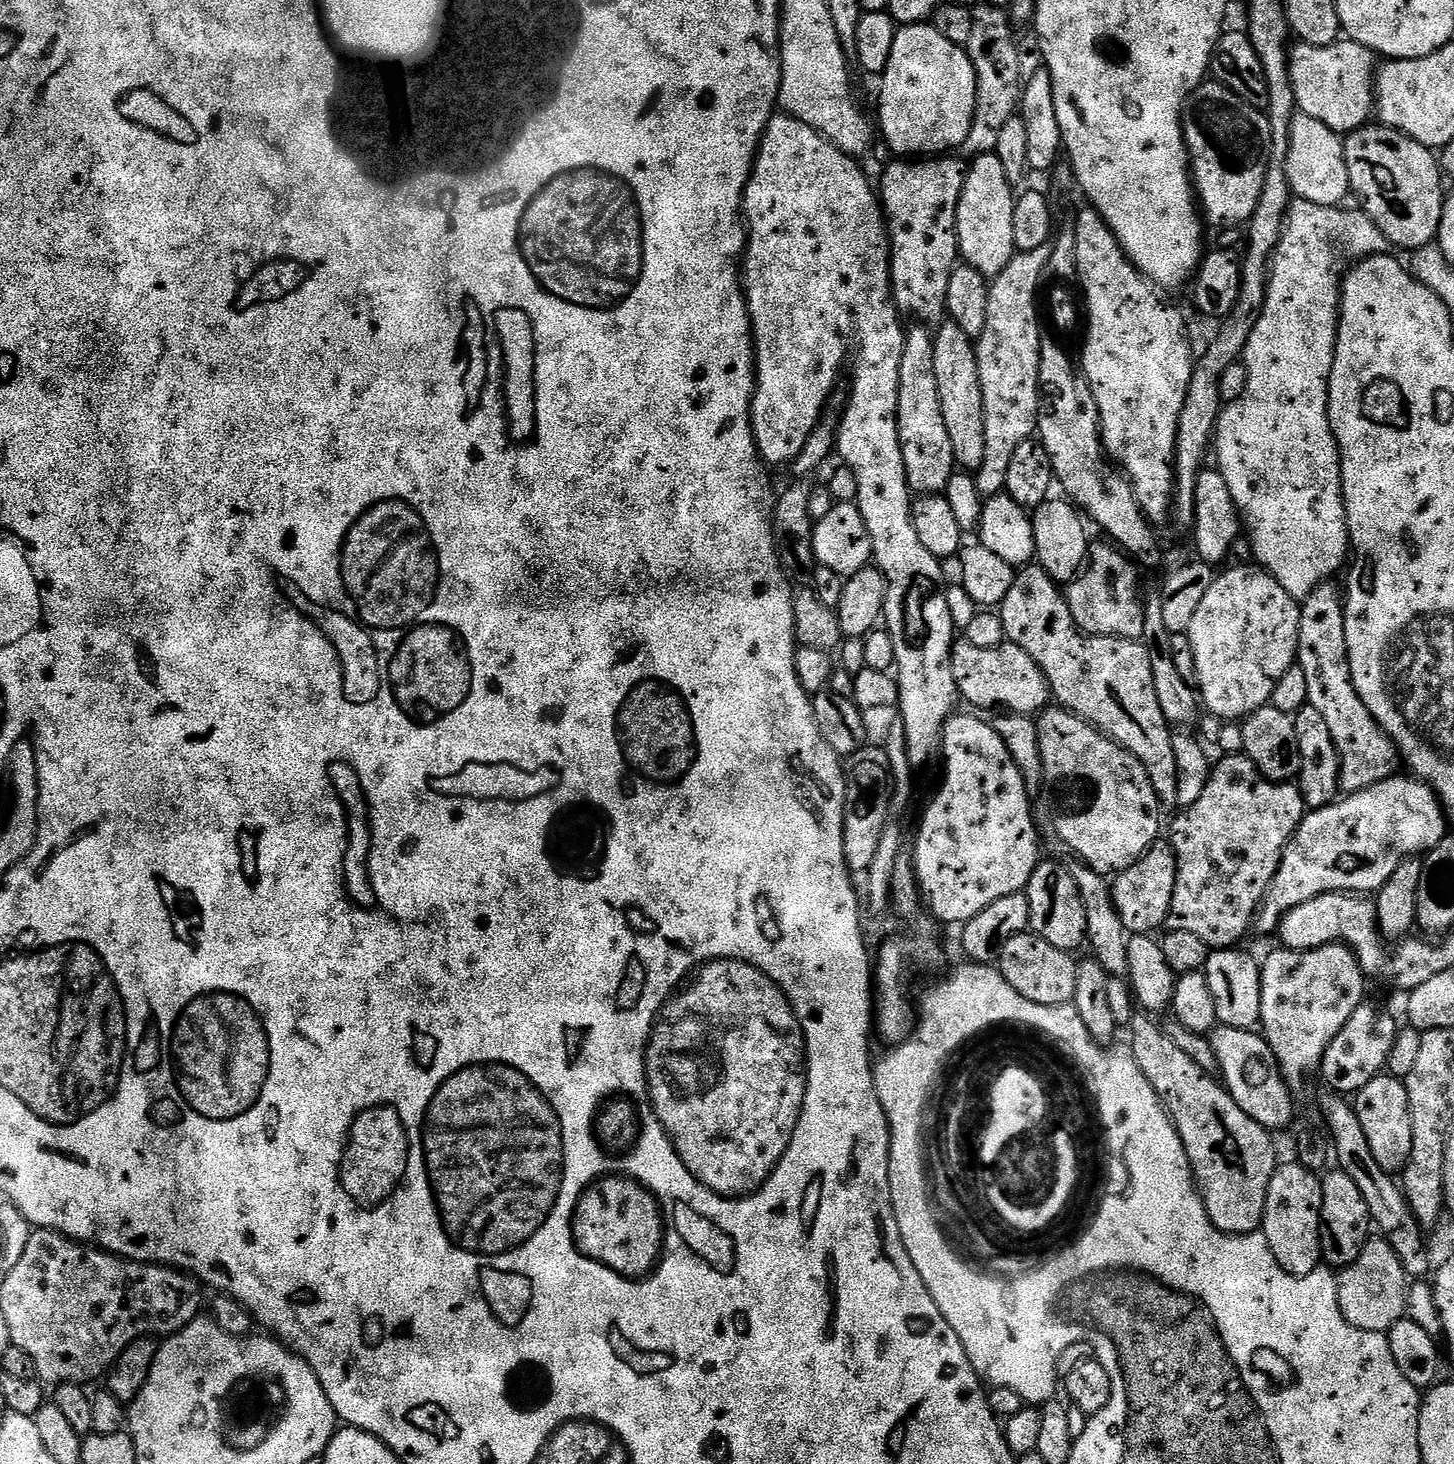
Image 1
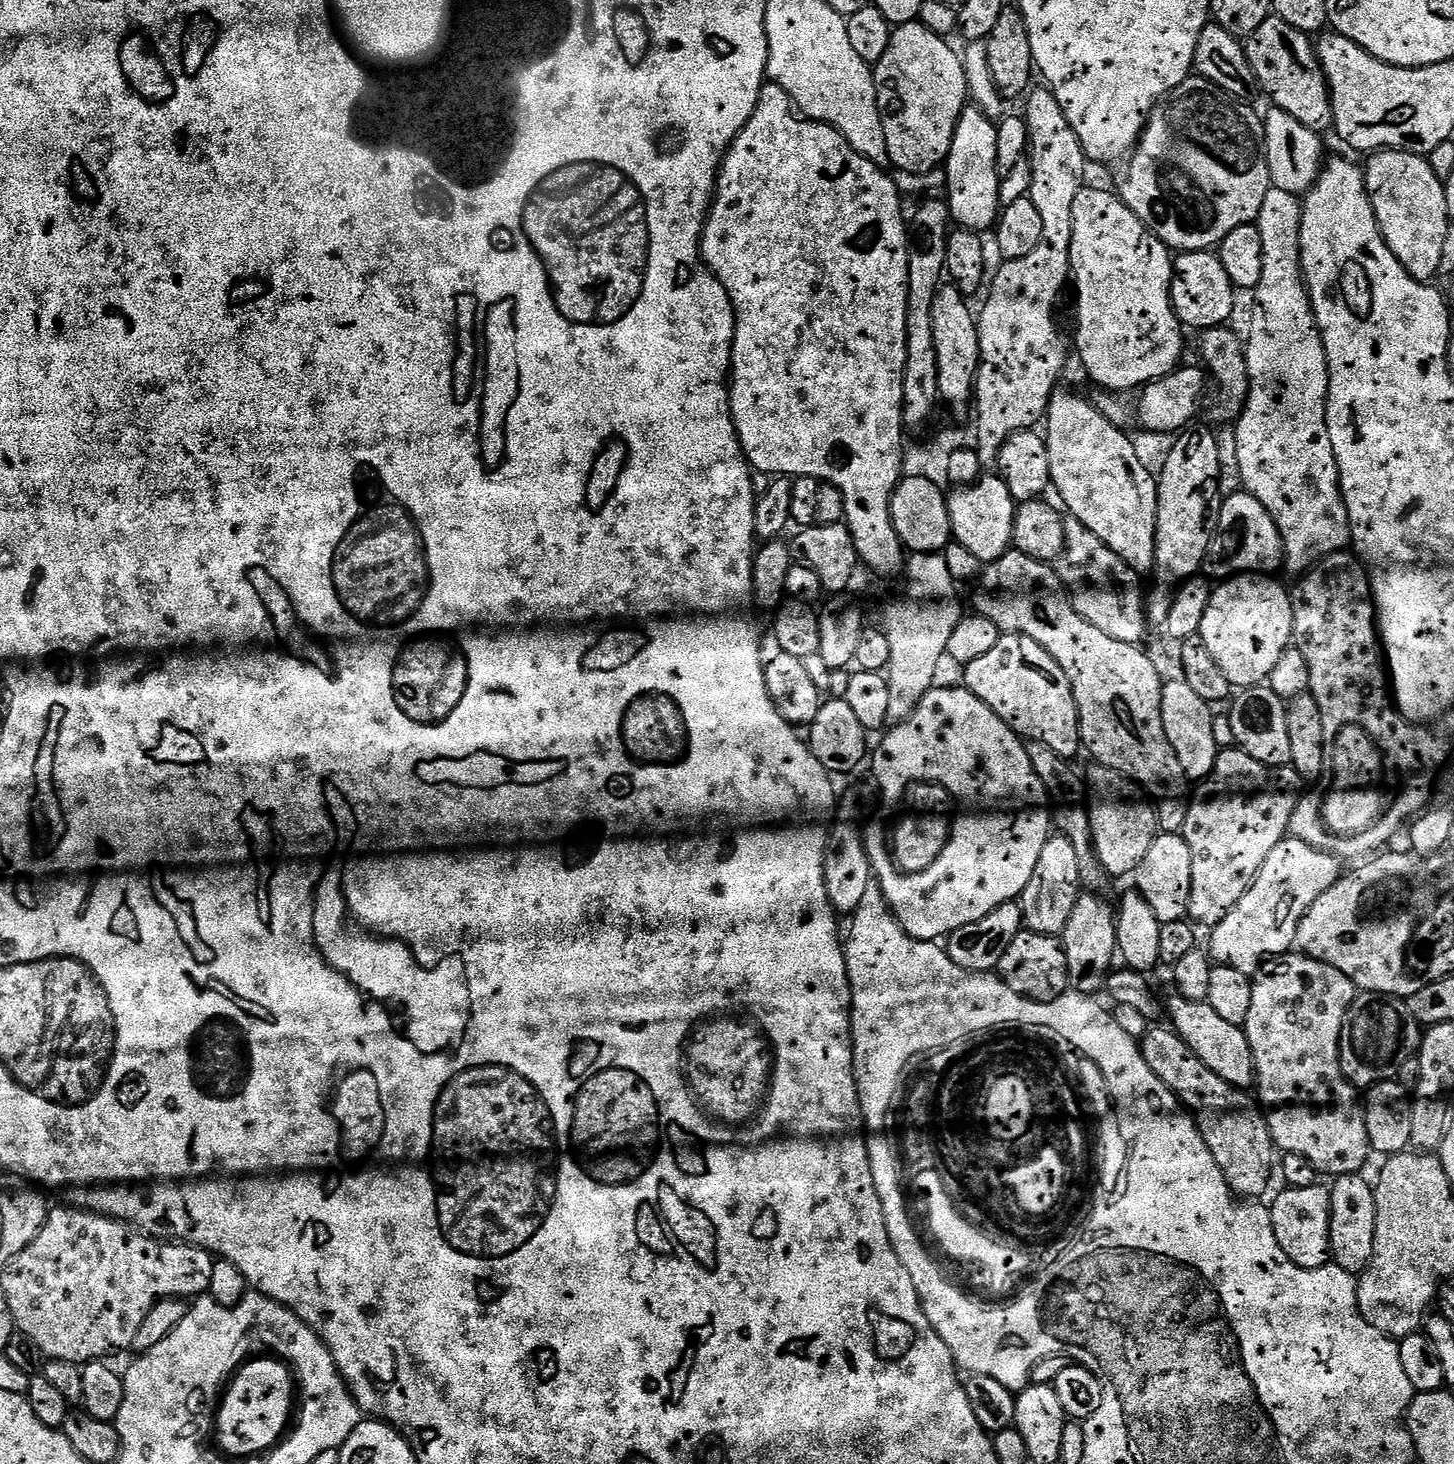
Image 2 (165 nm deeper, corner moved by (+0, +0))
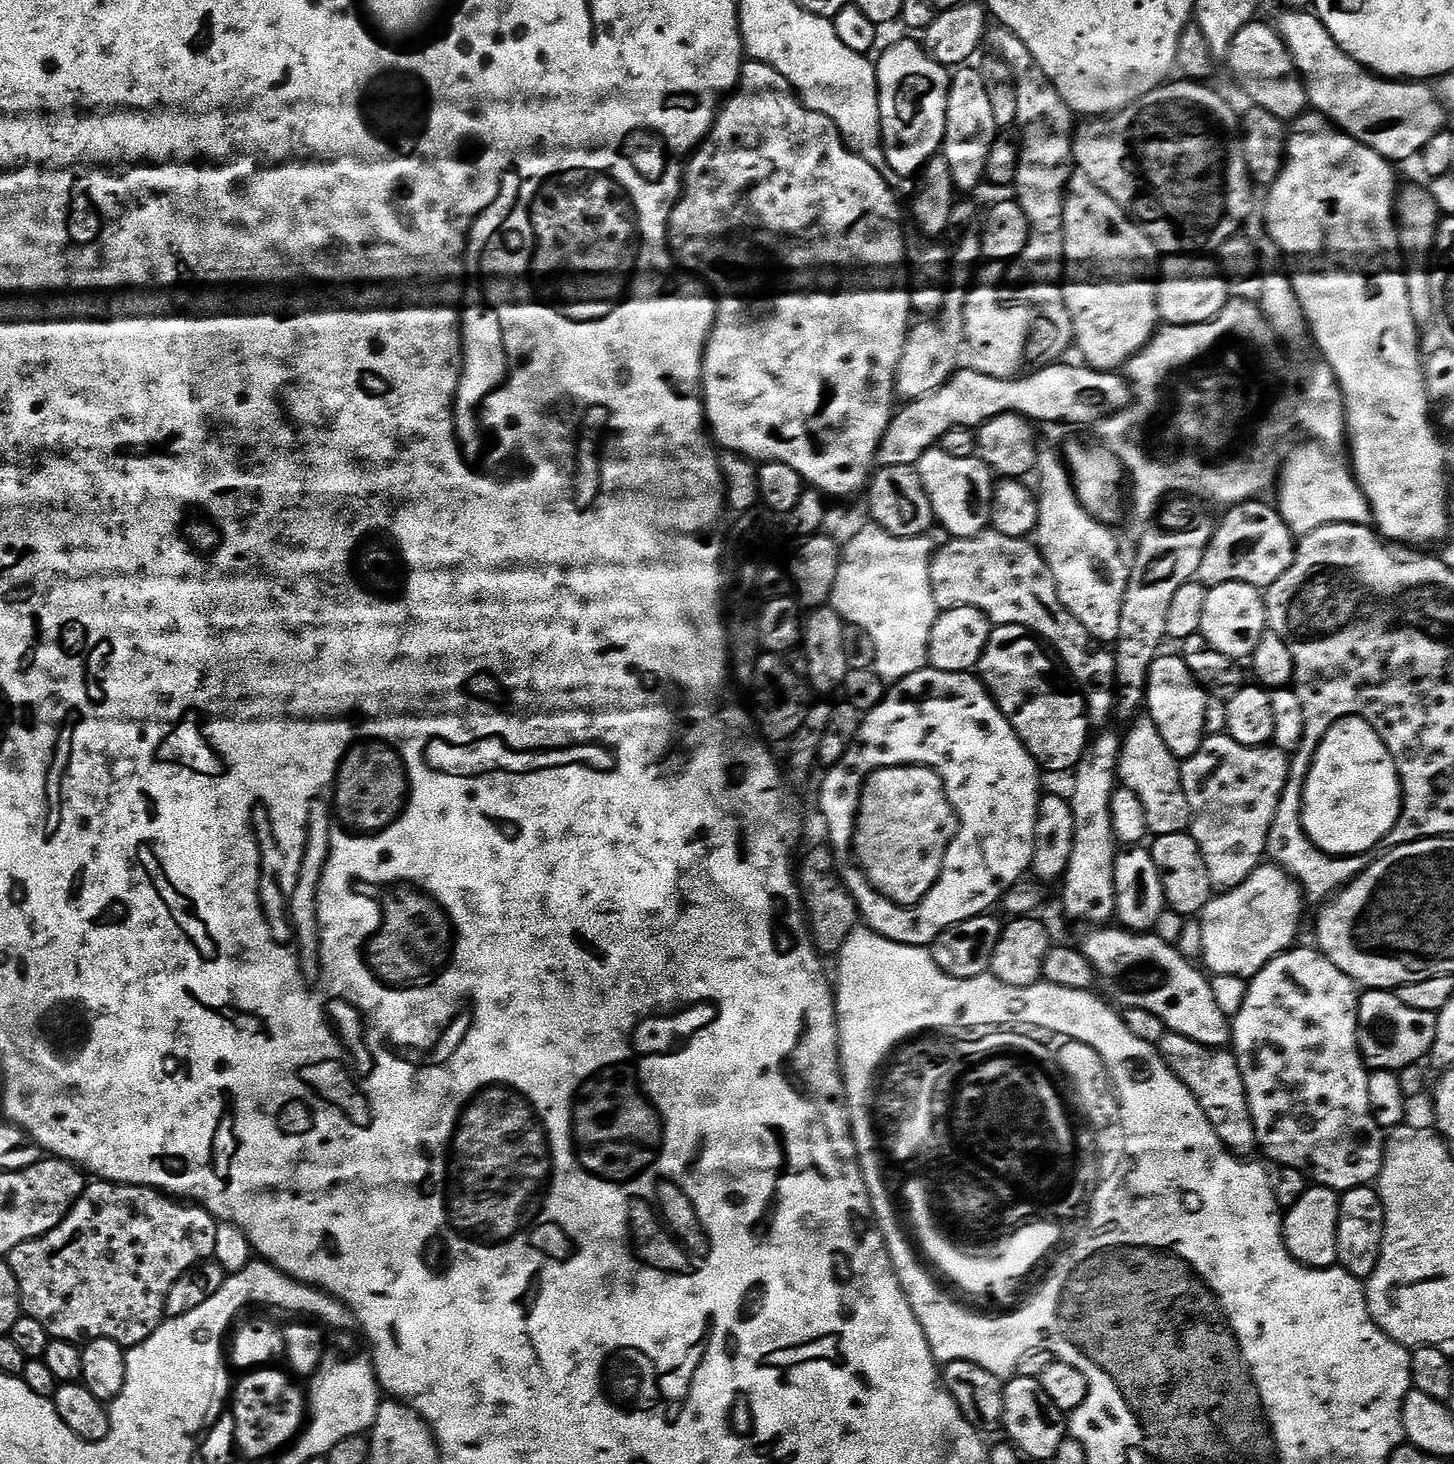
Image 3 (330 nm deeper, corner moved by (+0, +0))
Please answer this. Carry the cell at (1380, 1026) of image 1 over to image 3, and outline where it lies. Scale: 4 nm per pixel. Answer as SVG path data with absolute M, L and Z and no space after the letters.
M1374 988L1365 991L1358 1006L1358 1050L1369 1069L1382 1072L1396 1072L1408 1068L1411 1064L1420 1064L1431 1053L1436 1037L1436 1013L1426 1010L1413 1010L1406 1006L1402 998L1398 998L1395 991Z

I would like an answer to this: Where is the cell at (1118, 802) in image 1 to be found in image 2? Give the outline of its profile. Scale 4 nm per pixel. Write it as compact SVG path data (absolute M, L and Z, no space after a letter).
M1093 767L1088 780L1096 788L1104 788L1100 792L1100 801L1090 808L1092 847L1095 849L1097 859L1109 874L1115 872L1135 873L1136 868L1146 858L1150 850L1150 842L1158 834L1158 817L1156 809L1151 803L1143 804L1140 800L1128 796L1124 788L1125 777L1111 768Z

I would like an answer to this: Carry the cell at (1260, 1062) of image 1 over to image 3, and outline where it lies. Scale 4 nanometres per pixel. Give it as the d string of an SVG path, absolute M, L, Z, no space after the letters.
M1096 926L1085 932L1088 933L1084 936L1084 944L1082 943L1084 957L1090 962L1098 988L1100 984L1099 991L1113 1005L1121 1009L1150 1010L1150 1014L1158 1014L1158 1018L1162 1018L1167 1031L1182 1034L1194 1042L1202 1042L1202 1046L1229 1047L1232 1039L1230 1017L1222 1014L1218 1002L1214 1002L1211 979L1193 961L1185 958L1177 945L1162 942L1162 938L1154 934L1130 932L1123 926Z

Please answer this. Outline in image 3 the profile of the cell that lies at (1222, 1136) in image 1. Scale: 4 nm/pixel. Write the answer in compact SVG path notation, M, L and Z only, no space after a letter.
M1165 1031L1160 1040L1158 1051L1166 1066L1180 1079L1182 1086L1194 1094L1202 1114L1210 1118L1214 1134L1224 1143L1228 1151L1241 1158L1251 1157L1257 1151L1254 1118L1250 1114L1246 1086L1242 1082L1242 1070L1238 1070L1235 1055L1228 1048L1211 1048L1202 1046L1177 1032Z

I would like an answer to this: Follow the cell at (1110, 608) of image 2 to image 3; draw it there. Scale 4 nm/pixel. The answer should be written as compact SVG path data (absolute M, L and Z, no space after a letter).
M1041 447L1036 454L1034 476L1040 479L1040 488L1036 505L1038 506L1038 526L1034 533L1034 543L1040 549L1046 566L1050 566L1050 574L1056 583L1058 598L1082 626L1091 634L1093 641L1104 646L1115 645L1118 638L1118 625L1122 622L1122 602L1128 585L1130 571L1129 561L1124 561L1120 548L1116 545L1116 536L1107 523L1091 516L1076 497L1076 485L1072 483L1072 473L1068 471L1065 457L1056 448Z

